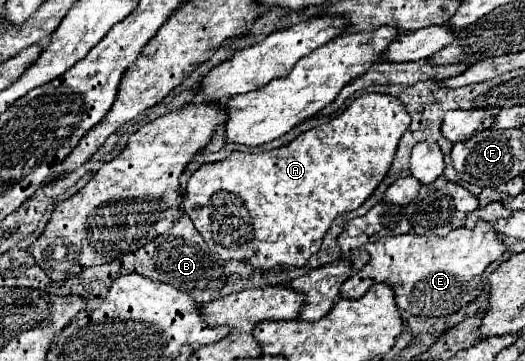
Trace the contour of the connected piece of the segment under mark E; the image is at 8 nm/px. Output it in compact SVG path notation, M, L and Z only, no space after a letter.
M477 224L477 228L471 230L451 230L445 238L415 234L381 238L367 244L367 252L369 264L345 280L339 290L339 298L361 298L377 282L397 282L393 284L393 290L401 288L397 290L397 306L403 308L403 312L417 316L439 316L437 312L457 312L477 296L483 286L481 274L491 262L501 258L505 246L493 228Z

